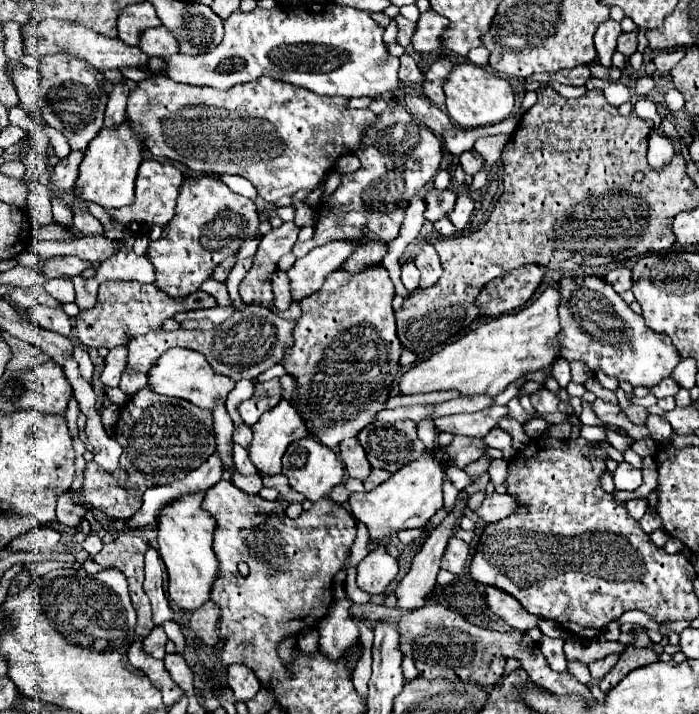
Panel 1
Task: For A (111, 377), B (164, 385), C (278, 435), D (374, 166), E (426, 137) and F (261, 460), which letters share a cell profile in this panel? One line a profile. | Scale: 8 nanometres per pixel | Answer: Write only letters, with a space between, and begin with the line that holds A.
A
B
C F
D E

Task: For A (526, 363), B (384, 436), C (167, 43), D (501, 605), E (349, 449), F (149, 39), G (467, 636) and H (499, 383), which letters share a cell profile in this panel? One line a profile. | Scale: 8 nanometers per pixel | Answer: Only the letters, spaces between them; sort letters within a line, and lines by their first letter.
A H
B
C F
D
E
G

